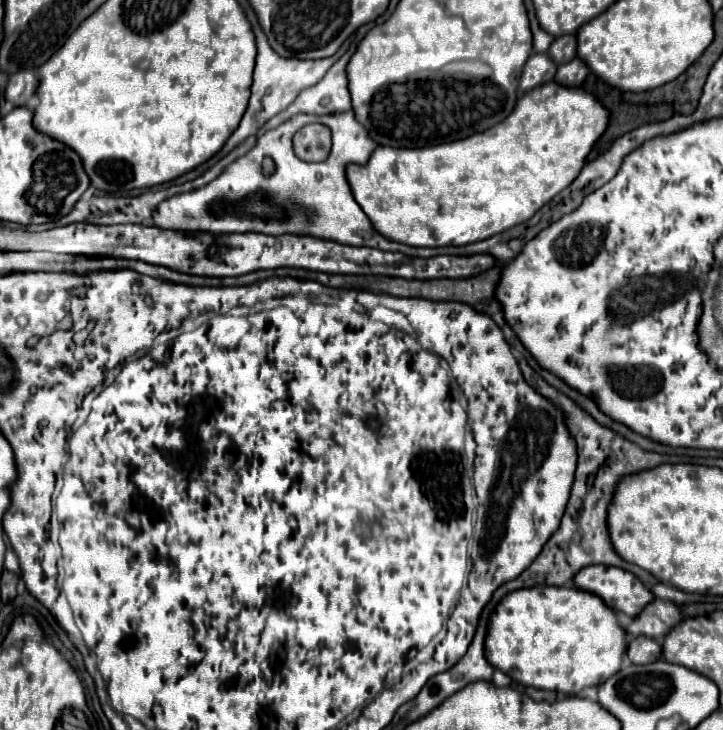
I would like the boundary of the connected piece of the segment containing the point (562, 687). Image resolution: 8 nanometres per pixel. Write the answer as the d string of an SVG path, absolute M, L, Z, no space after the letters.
M532 586L532 588L522 588L522 590L516 590L512 594L508 594L500 604L498 608L494 610L494 614L490 616L490 624L488 624L488 636L486 636L486 658L494 664L494 668L510 674L510 678L514 678L518 684L524 684L524 686L534 686L534 688L544 688L544 690L556 690L556 692L562 692L562 694L570 694L576 686L576 694L583 690L582 695L586 698L591 698L597 701L598 690L596 687L588 688L588 686L600 686L604 684L604 680L612 678L620 666L622 666L622 658L626 654L626 632L622 628L622 624L618 622L618 616L612 608L608 608L600 596L596 594L590 594L586 590L578 590L576 586Z

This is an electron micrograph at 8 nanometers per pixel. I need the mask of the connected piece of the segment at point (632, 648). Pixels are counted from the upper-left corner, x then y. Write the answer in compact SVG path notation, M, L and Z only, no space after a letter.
M636 636L628 642L628 658L634 664L650 664L662 658L662 646L646 636Z

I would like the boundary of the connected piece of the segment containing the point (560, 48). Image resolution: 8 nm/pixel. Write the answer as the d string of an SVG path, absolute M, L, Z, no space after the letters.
M560 36L560 38L556 38L552 42L548 54L556 64L566 64L568 60L572 60L576 56L576 36Z

